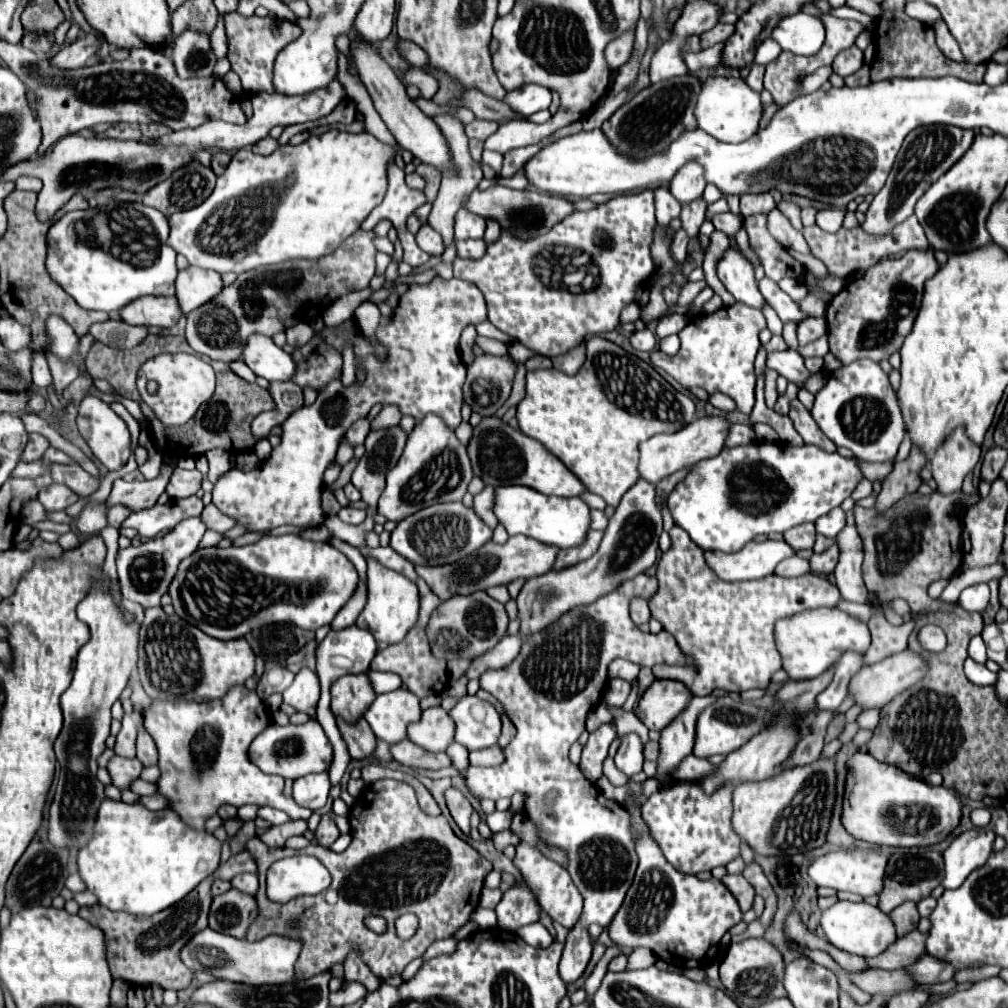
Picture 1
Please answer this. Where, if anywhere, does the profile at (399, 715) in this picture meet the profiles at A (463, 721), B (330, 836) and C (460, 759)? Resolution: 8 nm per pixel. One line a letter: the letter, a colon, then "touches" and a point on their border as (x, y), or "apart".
A: apart
B: apart
C: apart

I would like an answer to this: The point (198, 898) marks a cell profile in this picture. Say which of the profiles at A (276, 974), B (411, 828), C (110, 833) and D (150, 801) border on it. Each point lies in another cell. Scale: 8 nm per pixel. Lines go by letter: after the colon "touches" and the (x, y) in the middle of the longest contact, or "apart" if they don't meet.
A: touches (183, 947)
B: touches (253, 859)
C: touches (164, 908)
D: apart

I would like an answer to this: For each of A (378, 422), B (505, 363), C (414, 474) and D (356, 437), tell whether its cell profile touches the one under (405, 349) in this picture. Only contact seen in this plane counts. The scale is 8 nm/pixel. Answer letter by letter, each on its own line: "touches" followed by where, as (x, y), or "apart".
A: touches (397, 406)
B: touches (463, 383)
C: touches (440, 419)
D: touches (354, 423)

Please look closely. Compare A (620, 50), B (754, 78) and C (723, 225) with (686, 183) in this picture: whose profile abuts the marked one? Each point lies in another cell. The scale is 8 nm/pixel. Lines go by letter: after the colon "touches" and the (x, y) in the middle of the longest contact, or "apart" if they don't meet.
A: apart
B: apart
C: apart

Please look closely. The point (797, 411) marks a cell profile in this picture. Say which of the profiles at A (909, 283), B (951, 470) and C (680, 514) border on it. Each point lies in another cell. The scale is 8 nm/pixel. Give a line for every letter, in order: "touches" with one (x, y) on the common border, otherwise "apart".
A: apart
B: apart
C: touches (819, 447)

